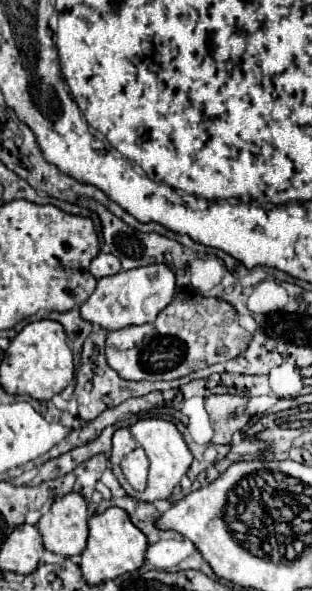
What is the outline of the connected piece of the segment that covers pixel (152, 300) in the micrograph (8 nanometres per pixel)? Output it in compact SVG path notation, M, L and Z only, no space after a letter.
M151 264L133 270L121 270L113 276L97 280L95 292L81 304L81 318L107 330L117 330L129 324L153 322L157 314L171 302L175 294L175 274L165 264Z

